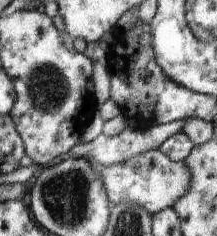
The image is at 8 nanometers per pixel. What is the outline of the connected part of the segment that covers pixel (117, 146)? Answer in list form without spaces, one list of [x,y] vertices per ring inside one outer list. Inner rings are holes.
[[[184,119],[154,125],[146,130],[132,129],[127,125],[118,135],[108,137],[99,134],[91,142],[78,144],[72,153],[62,155],[62,157],[64,159],[66,157],[84,157],[94,166],[98,164],[118,165],[145,151],[158,150],[167,138],[182,132],[183,126]]]

